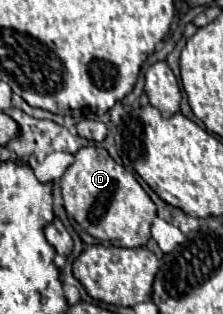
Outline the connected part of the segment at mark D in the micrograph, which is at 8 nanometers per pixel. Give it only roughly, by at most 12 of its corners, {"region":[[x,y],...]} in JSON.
{"region":[[104,148],[60,180],[64,210],[104,246],[138,248],[156,206]]}

